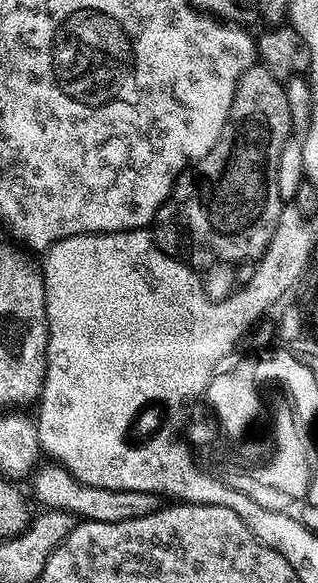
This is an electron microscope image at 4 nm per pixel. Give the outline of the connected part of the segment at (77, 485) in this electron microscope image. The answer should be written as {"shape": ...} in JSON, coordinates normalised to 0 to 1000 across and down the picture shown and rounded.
{"shape":[[[179,796],[135,798],[104,815],[104,852],[135,863],[148,875],[211,875],[217,882],[248,885],[277,895],[336,895],[365,899],[390,892],[428,892],[440,885],[484,882],[509,873],[516,861],[506,852],[478,844],[428,844],[415,840],[343,840],[340,837],[302,837],[239,823],[198,799]]]}

